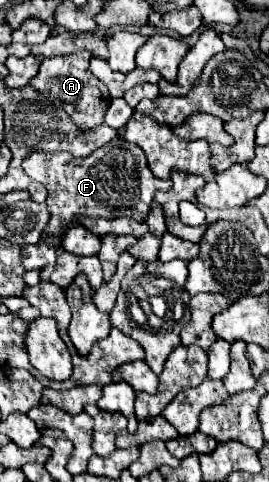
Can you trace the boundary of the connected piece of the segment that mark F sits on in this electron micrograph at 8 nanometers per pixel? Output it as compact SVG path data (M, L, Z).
M115 138L115 142L107 142L107 146L101 146L95 150L95 154L87 158L73 158L67 152L31 152L23 162L21 168L25 174L37 182L41 182L49 196L47 196L47 208L51 212L49 224L43 230L43 236L51 246L59 246L61 234L69 228L69 220L73 216L91 216L91 218L135 218L145 220L145 214L149 214L153 194L163 188L171 188L171 180L157 180L153 172L147 166L145 152L129 142L123 142L121 138Z

